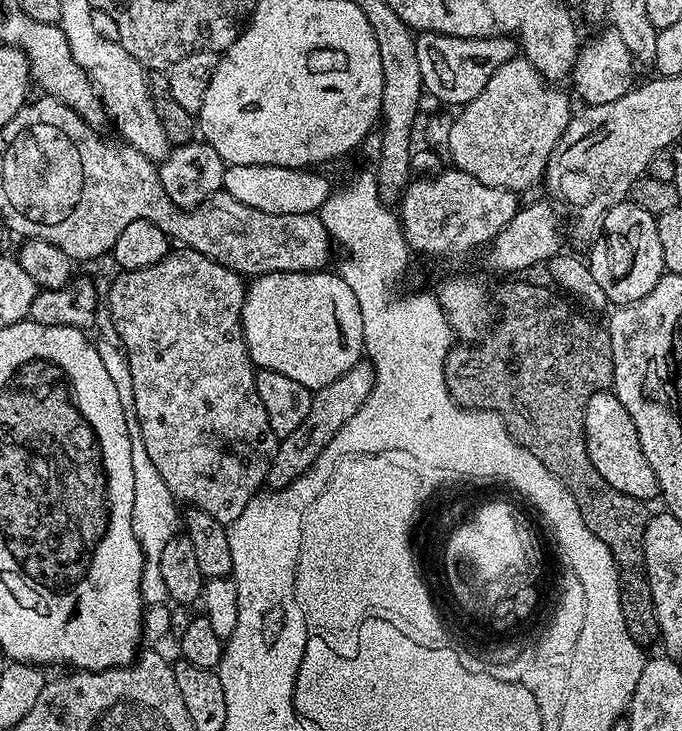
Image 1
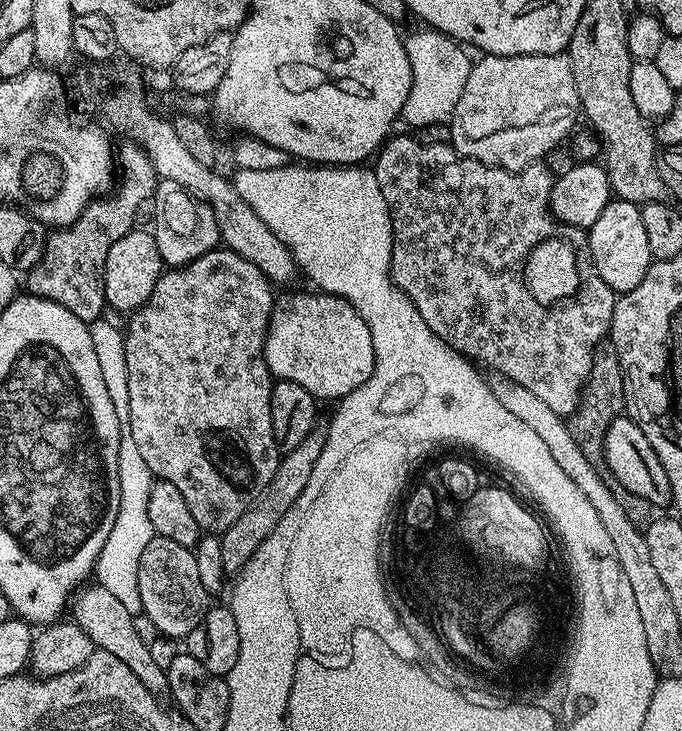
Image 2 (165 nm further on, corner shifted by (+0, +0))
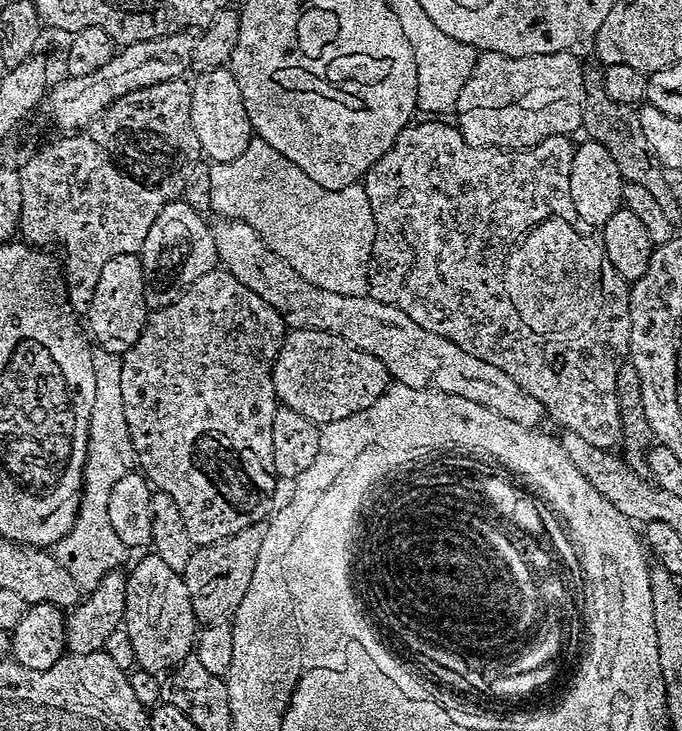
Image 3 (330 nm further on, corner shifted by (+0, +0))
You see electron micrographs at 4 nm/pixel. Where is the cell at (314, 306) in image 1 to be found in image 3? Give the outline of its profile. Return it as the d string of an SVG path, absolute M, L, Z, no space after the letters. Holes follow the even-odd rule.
M311 326L296 327L300 328L293 332L291 329L285 335L276 365L272 367L277 397L285 405L317 408L339 418L370 406L390 386L388 367L373 352L365 352L335 332Z

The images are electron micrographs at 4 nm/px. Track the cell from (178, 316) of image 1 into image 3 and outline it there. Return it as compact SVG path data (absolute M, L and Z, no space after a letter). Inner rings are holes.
M223 266L211 268L209 272L202 274L189 288L183 289L179 295L172 299L176 298L177 300L162 305L157 312L156 309L149 311L142 334L125 351L128 353L123 353L120 361L122 366L122 400L126 406L132 451L144 475L159 491L161 488L175 508L180 511L180 516L184 519L184 525L188 527L188 533L192 536L193 541L211 542L226 538L230 534L238 534L238 530L246 530L246 526L251 524L261 523L262 516L259 516L256 511L276 492L278 473L274 458L274 446L272 445L272 427L274 426L274 414L278 407L278 397L276 384L272 380L272 367L276 365L280 347L284 345L285 317L282 315L281 309L277 308L271 299L265 298L251 283L241 280L240 277Z

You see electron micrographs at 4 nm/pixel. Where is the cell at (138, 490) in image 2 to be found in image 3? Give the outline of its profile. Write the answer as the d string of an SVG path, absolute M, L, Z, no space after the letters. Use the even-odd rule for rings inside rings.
M97 347L93 351L92 361L96 375L96 393L94 394L94 410L89 426L88 463L84 466L82 477L84 499L75 524L58 545L59 551L64 551L62 562L76 575L77 581L84 586L95 585L104 579L107 572L121 567L120 559L124 556L126 545L110 523L108 499L118 478L126 475L134 464L132 438L128 429L126 406L122 400L121 357L107 352L104 348Z

